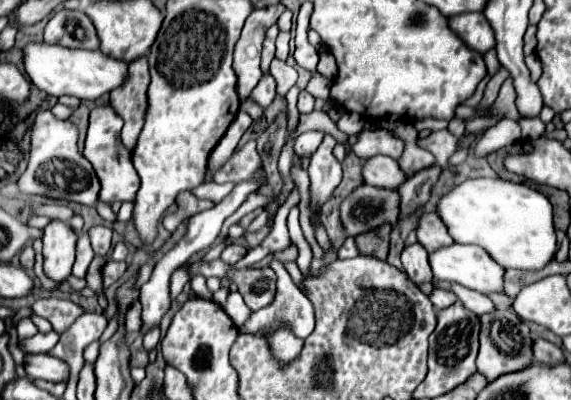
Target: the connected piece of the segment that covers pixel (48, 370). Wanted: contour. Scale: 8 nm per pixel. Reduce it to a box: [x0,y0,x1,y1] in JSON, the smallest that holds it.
[25,355,71,383]

